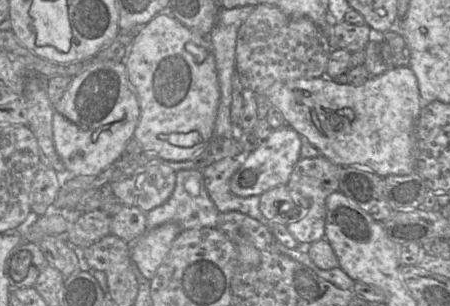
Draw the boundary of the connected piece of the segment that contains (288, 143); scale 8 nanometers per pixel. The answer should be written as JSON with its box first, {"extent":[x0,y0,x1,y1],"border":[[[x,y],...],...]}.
{"extent":[230,125,301,197],"border":[[[289,125],[274,129],[262,140],[258,147],[246,153],[241,166],[230,179],[231,192],[239,197],[260,196],[264,192],[280,185],[286,185],[290,175],[301,159],[301,135]]]}

